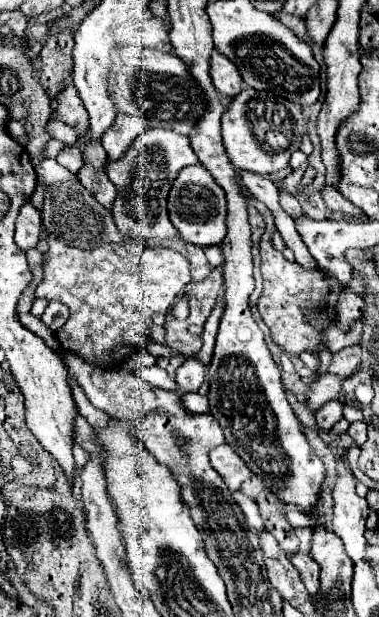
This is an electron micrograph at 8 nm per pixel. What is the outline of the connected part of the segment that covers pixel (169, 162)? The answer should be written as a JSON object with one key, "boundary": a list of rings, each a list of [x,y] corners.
{"boundary":[[[152,127],[142,131],[142,135],[132,143],[130,151],[126,151],[126,157],[118,159],[118,163],[106,165],[106,173],[118,189],[118,195],[112,205],[116,227],[124,235],[138,239],[162,239],[178,235],[176,227],[168,219],[166,199],[172,181],[178,177],[178,171],[190,165],[198,165],[198,157],[190,147],[188,137]]]}

